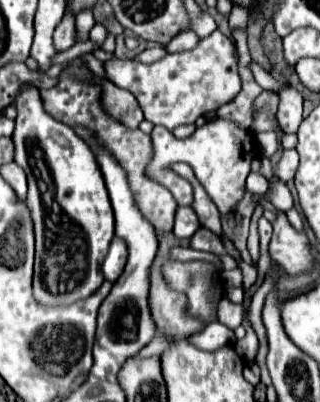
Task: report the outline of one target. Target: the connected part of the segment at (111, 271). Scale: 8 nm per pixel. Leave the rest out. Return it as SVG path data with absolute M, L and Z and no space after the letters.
M115 237L111 241L111 249L109 249L109 253L105 257L105 263L103 263L105 279L115 283L119 279L119 275L123 273L125 263L127 263L127 245L121 237Z

